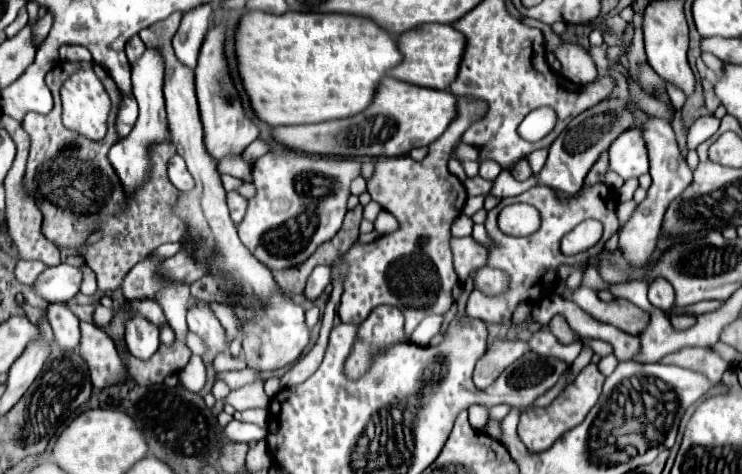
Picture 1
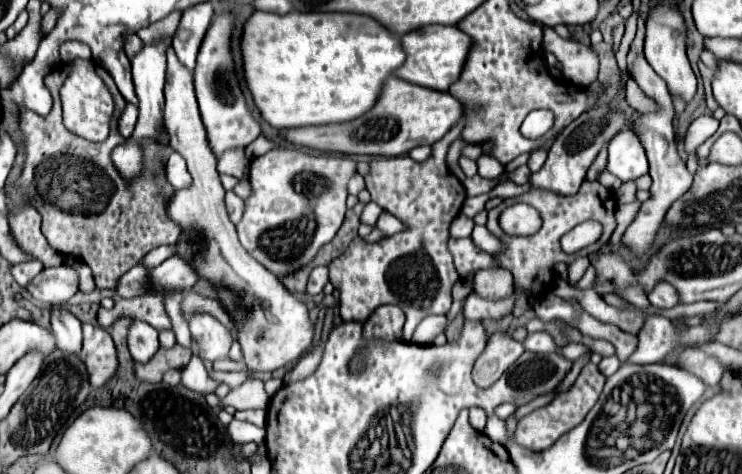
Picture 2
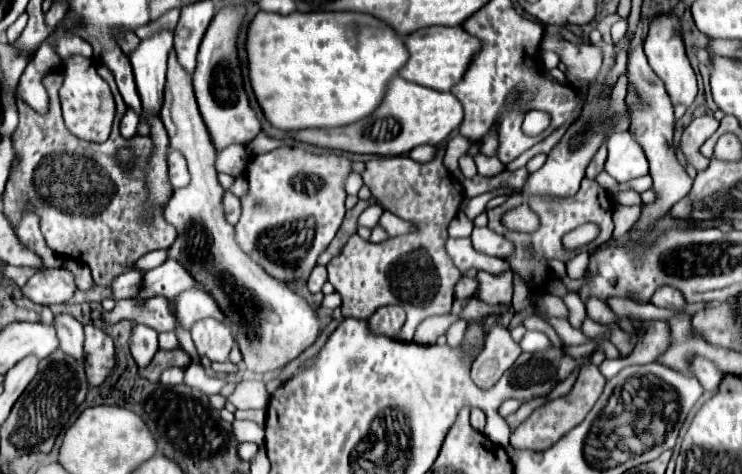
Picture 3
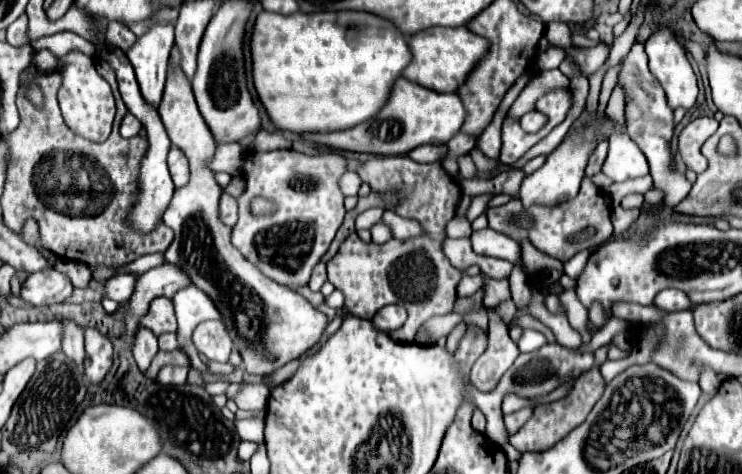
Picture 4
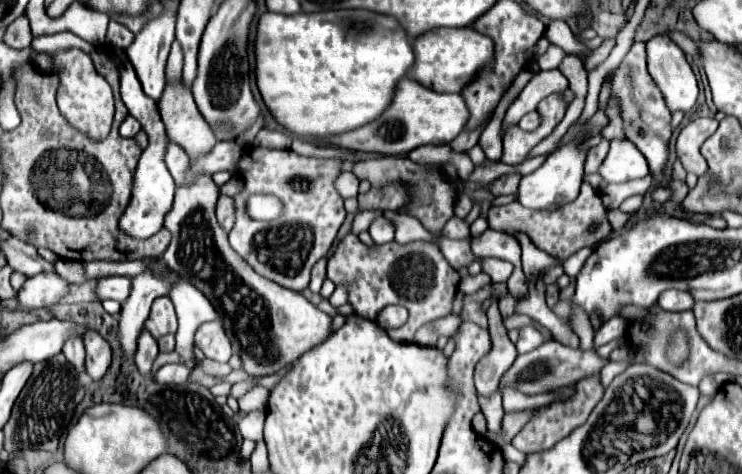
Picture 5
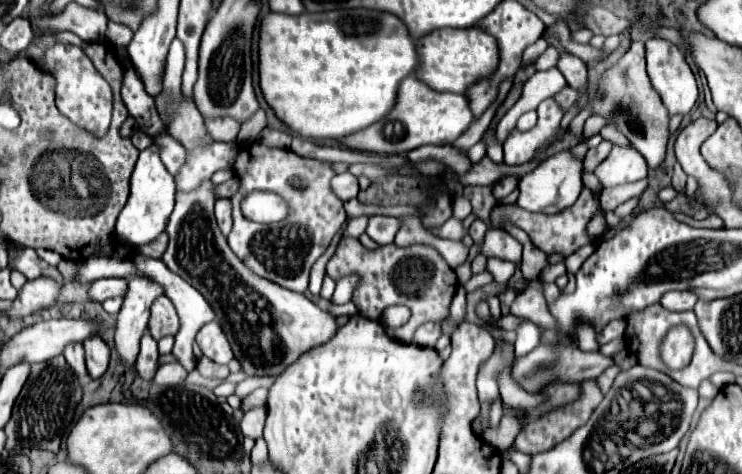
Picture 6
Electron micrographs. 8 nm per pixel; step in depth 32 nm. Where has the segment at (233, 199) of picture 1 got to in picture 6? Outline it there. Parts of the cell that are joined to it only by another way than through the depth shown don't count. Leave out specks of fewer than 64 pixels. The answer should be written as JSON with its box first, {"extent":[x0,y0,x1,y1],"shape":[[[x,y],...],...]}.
{"extent":[216,198,232,234],"shape":[[[230,198],[216,200],[216,220],[218,220],[220,230],[224,234],[228,234],[232,228],[232,202],[230,202]]]}

